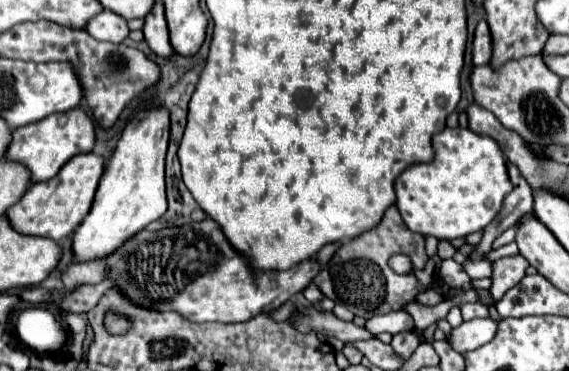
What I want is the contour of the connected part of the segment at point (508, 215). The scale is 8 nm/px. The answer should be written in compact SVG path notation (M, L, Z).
M509 163L507 167L509 167L513 191L511 191L511 195L507 195L507 203L503 205L503 211L499 211L499 215L493 219L493 223L489 223L489 227L485 227L483 241L477 245L471 259L483 259L483 255L491 249L491 243L495 241L495 237L499 237L505 229L509 229L511 225L515 225L517 221L521 221L525 215L529 215L533 211L531 187L527 185L527 181L521 177L519 169L513 163Z

